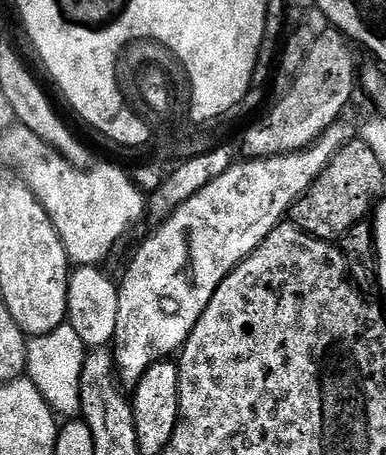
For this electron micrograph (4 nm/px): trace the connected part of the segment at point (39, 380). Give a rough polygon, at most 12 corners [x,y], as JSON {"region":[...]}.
{"region":[[68,325],[26,344],[26,375],[55,416],[81,416],[88,348]]}

